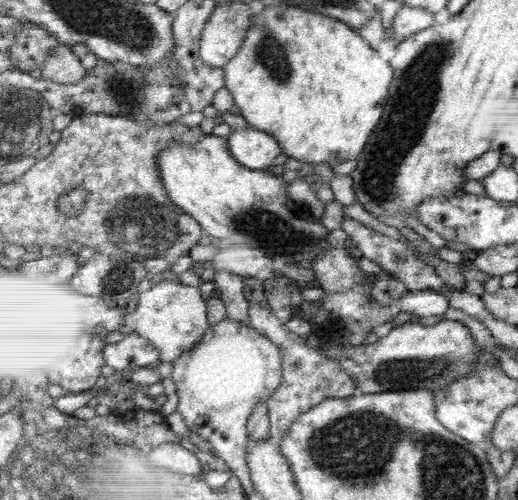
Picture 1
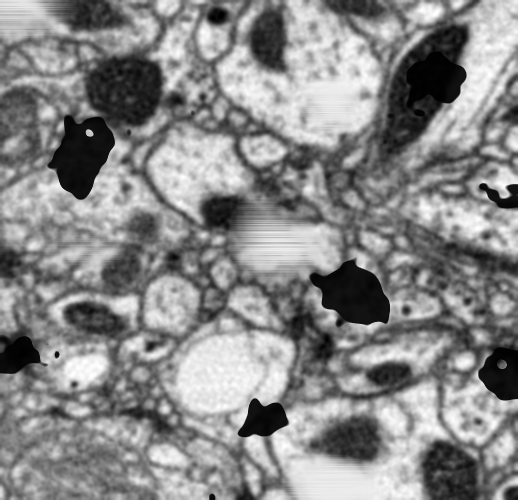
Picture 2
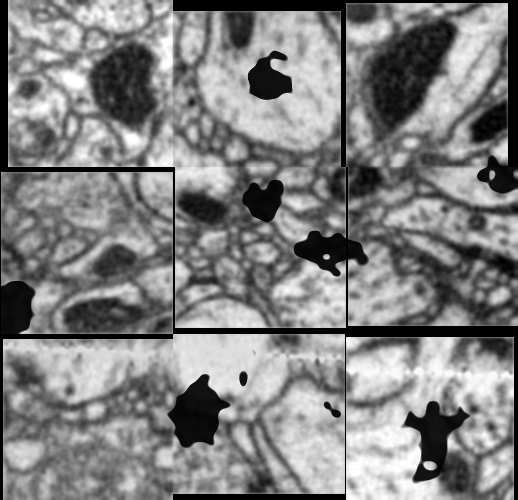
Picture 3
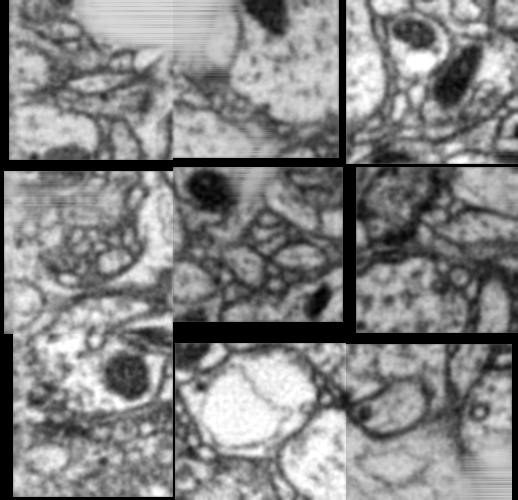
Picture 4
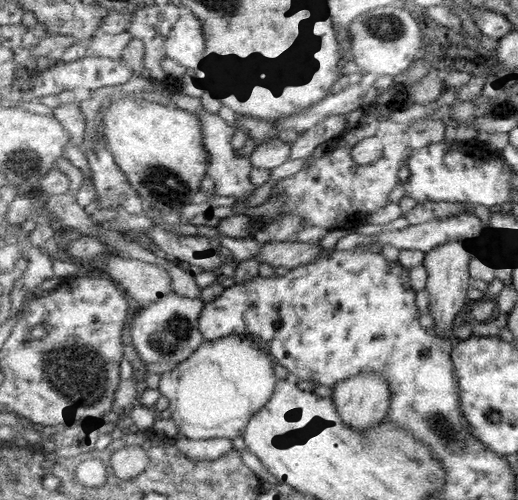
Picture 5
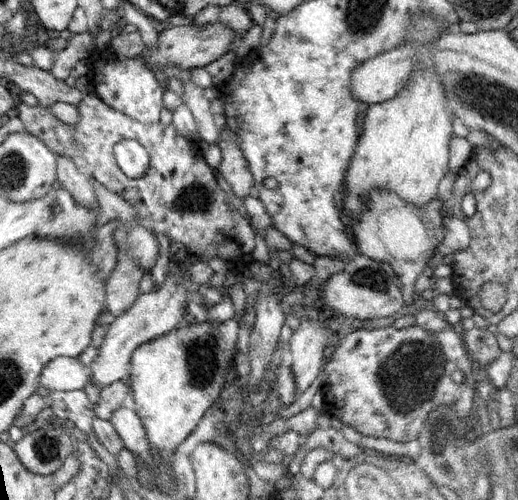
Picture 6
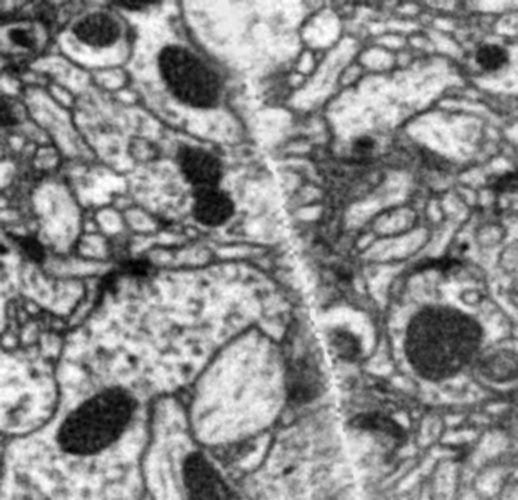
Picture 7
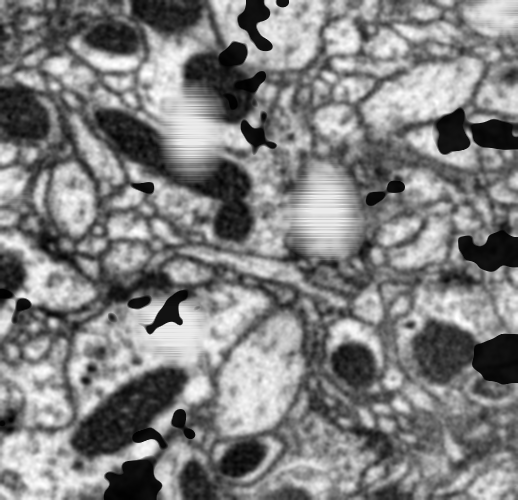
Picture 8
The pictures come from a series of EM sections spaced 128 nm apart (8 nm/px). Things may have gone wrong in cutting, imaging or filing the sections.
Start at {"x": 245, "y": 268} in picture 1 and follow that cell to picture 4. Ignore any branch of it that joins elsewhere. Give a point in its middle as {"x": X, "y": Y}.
{"x": 301, "y": 256}

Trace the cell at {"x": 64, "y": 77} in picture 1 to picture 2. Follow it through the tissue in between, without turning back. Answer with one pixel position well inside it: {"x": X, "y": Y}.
{"x": 54, "y": 57}

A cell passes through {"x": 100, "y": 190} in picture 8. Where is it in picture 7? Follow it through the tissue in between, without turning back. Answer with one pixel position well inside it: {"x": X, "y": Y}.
{"x": 42, "y": 109}

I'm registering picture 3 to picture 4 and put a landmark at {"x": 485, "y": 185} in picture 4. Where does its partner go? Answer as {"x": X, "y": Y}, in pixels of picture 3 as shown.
{"x": 438, "y": 174}

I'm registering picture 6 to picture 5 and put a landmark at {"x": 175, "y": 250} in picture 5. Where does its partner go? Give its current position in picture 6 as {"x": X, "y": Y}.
{"x": 277, "y": 311}

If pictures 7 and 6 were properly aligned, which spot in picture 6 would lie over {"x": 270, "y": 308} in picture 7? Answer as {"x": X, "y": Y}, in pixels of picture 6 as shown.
{"x": 322, "y": 223}

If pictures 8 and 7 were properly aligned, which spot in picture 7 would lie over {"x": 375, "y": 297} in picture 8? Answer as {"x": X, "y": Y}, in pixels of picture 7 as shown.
{"x": 368, "y": 287}

